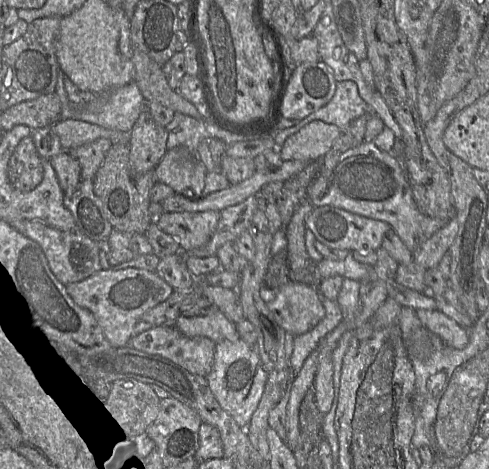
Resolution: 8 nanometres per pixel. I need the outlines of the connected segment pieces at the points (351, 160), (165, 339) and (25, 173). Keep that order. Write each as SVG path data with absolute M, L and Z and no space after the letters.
M363 141L360 145L346 151L330 175L318 175L312 182L307 190L307 198L314 207L334 206L388 223L411 252L415 251L449 221L431 218L418 210L409 179L397 158L390 152L380 150L373 142Z
M154 326L129 341L130 347L169 359L192 374L206 377L212 369L216 343L206 337L187 337L175 326Z
M25 137L15 147L8 163L10 183L20 191L31 191L42 181L44 168L32 137Z

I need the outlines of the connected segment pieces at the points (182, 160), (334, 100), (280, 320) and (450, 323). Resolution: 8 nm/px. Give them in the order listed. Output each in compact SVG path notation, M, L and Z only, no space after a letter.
M185 146L168 150L154 169L157 182L170 186L175 193L199 199L205 187L204 164Z
M345 80L337 82L335 93L326 105L304 119L297 121L293 127L287 128L275 136L275 149L279 151L279 148L281 148L288 137L312 121L320 120L336 125L341 129L368 112L368 105L360 97L358 87L354 81Z
M287 282L266 307L278 325L293 336L311 331L325 316L317 287L302 283Z
M416 310L422 324L432 334L439 336L446 345L455 349L464 349L469 343L469 330L461 327L441 311Z

